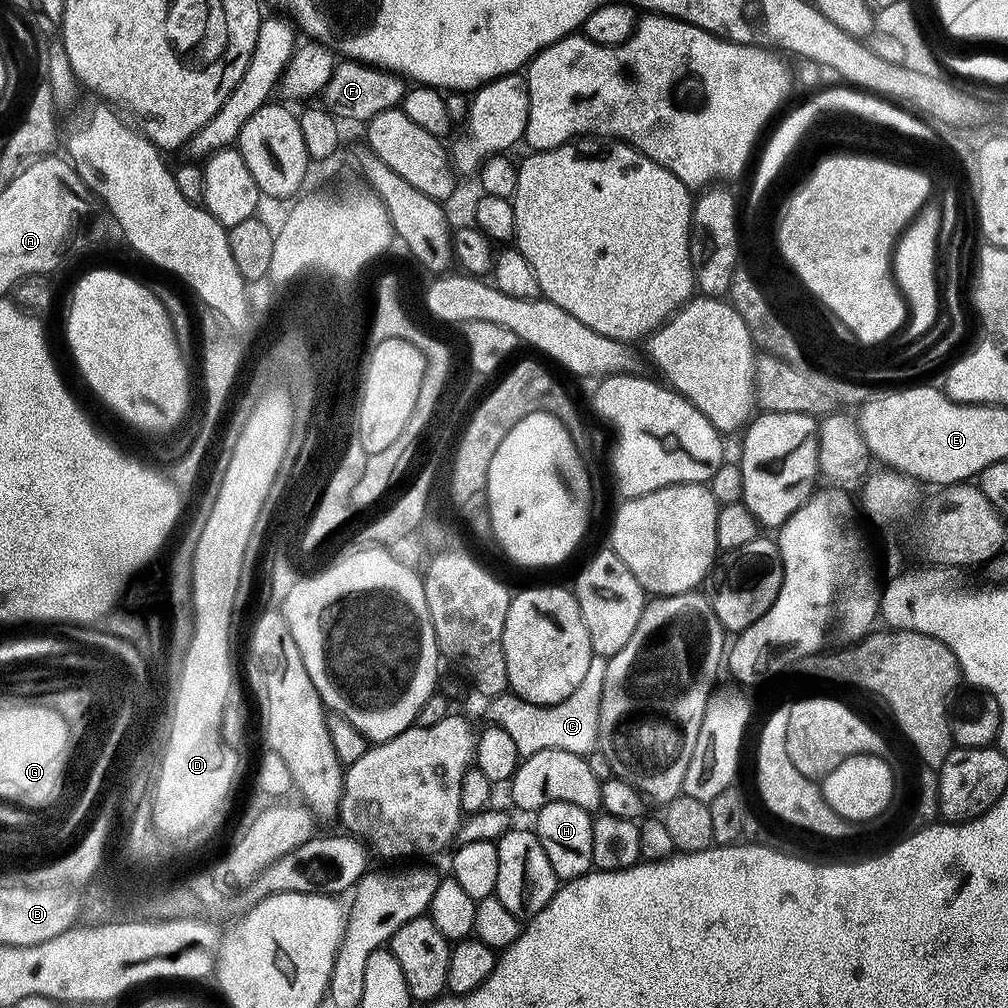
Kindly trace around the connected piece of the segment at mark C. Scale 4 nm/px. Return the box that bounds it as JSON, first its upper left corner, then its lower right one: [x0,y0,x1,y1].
[483,653,607,758]

